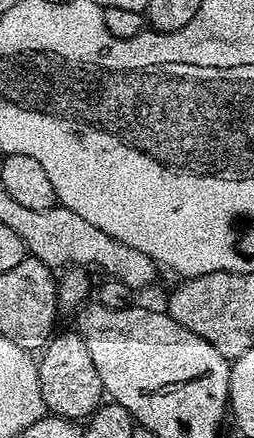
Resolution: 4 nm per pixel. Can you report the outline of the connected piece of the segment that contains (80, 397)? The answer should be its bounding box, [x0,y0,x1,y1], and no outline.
[37,332,105,419]

